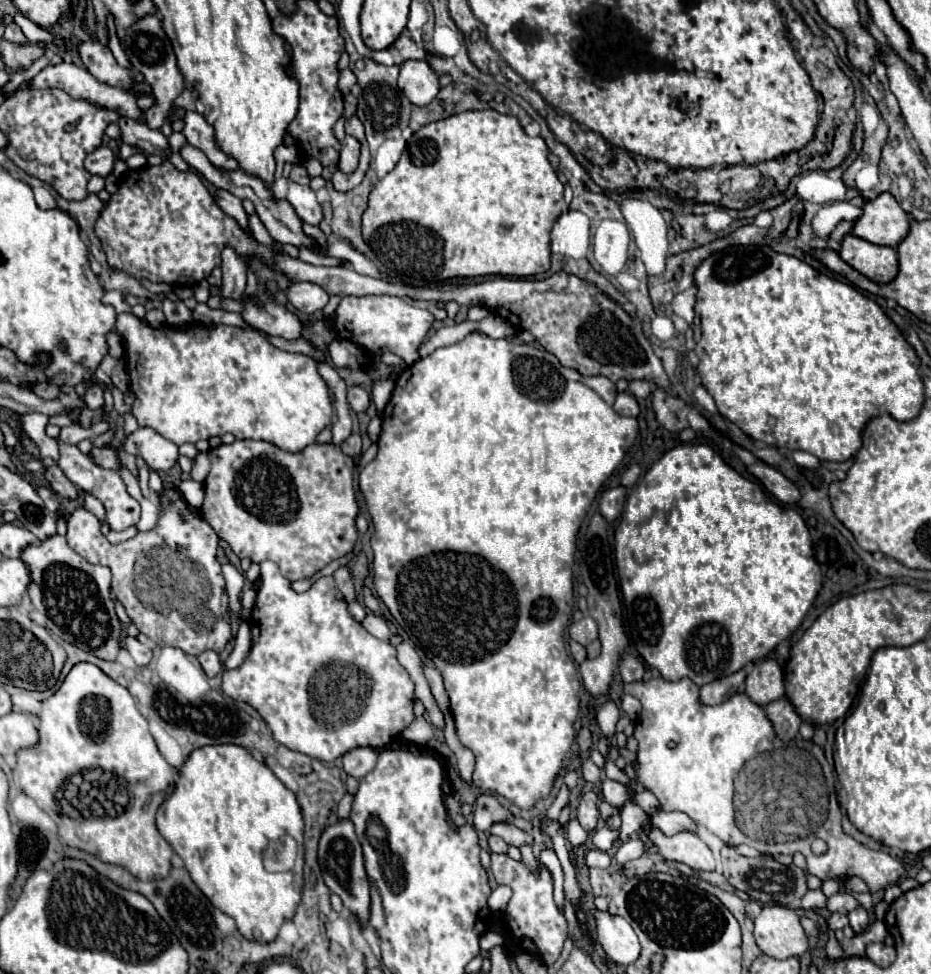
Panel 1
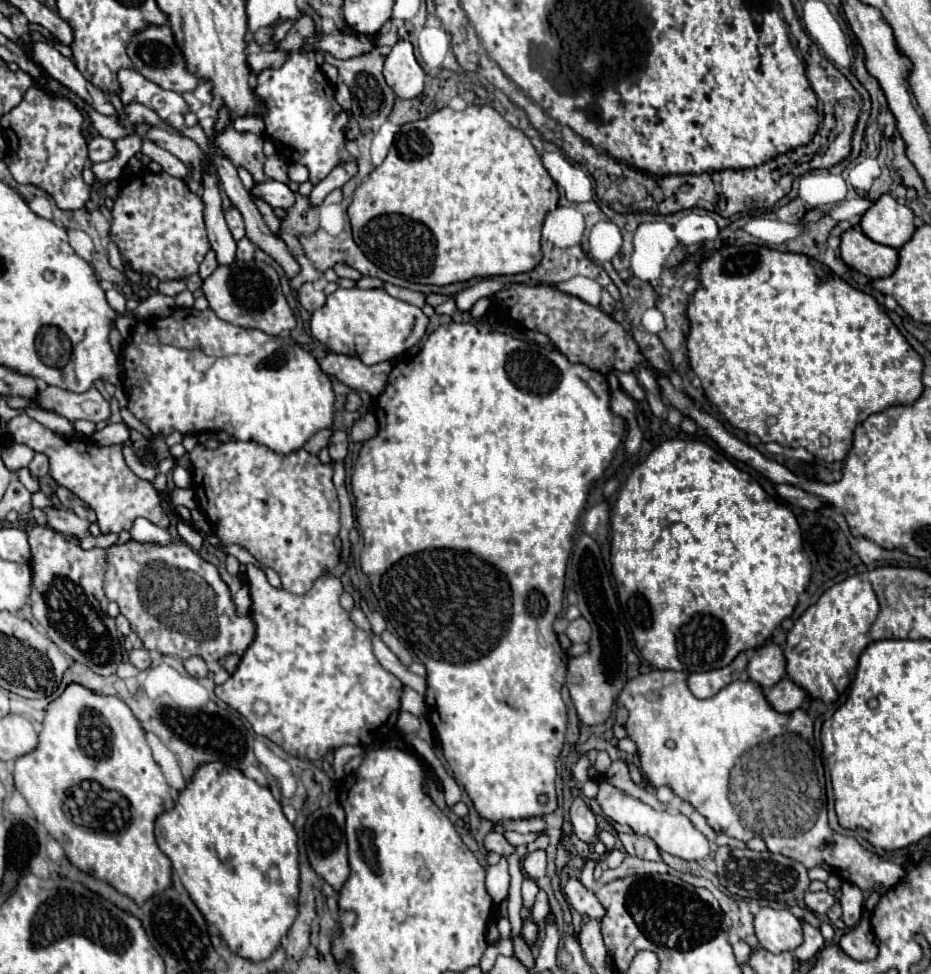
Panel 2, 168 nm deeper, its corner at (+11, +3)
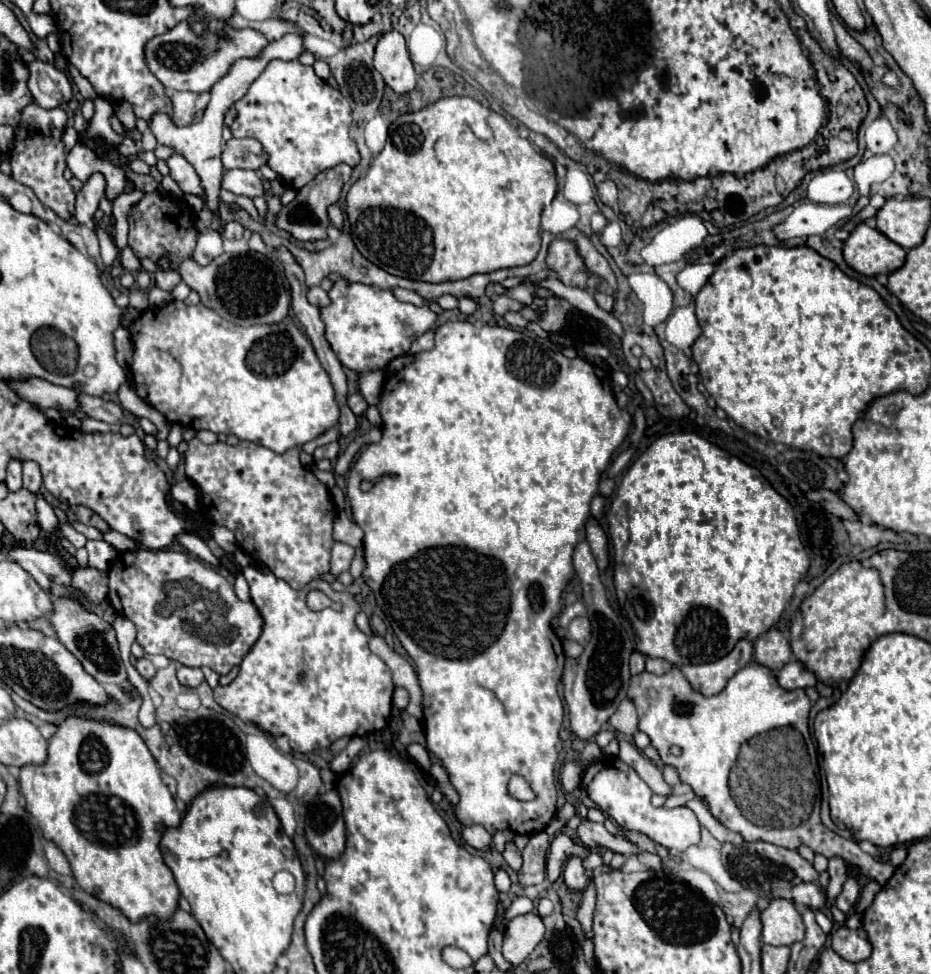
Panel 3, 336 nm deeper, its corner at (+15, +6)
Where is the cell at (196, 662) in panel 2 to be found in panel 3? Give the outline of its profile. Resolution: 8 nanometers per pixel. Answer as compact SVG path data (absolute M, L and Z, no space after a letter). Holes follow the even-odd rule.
M180 667L178 669L178 681L188 687L188 689L196 689L202 681L204 681L204 675L200 669L192 669L192 667Z

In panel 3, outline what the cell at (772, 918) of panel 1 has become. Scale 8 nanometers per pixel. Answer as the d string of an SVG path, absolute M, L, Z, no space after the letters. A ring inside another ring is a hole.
M772 899L760 919L762 941L768 945L792 945L804 939L804 923L792 901Z

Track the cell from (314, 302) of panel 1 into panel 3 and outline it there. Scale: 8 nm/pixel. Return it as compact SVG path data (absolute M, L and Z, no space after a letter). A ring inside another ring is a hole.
M312 287L312 289L308 289L308 303L318 305L318 307L326 307L330 303L330 299L322 287Z

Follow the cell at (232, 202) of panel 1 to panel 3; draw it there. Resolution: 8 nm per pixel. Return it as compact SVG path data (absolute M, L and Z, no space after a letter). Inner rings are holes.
M230 221L230 223L226 223L222 235L224 235L224 239L242 239L242 231L244 231L244 227L238 221Z

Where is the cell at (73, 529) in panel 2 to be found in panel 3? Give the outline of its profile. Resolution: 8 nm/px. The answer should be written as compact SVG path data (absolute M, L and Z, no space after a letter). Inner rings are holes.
M88 541L88 567L96 567L98 571L108 571L110 565L118 559L118 551L106 541Z

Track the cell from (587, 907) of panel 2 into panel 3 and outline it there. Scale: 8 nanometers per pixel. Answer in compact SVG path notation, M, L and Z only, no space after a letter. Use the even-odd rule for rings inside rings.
M568 857L566 865L564 865L564 883L572 889L572 891L582 891L588 883L588 875L586 869L582 865L582 857Z

